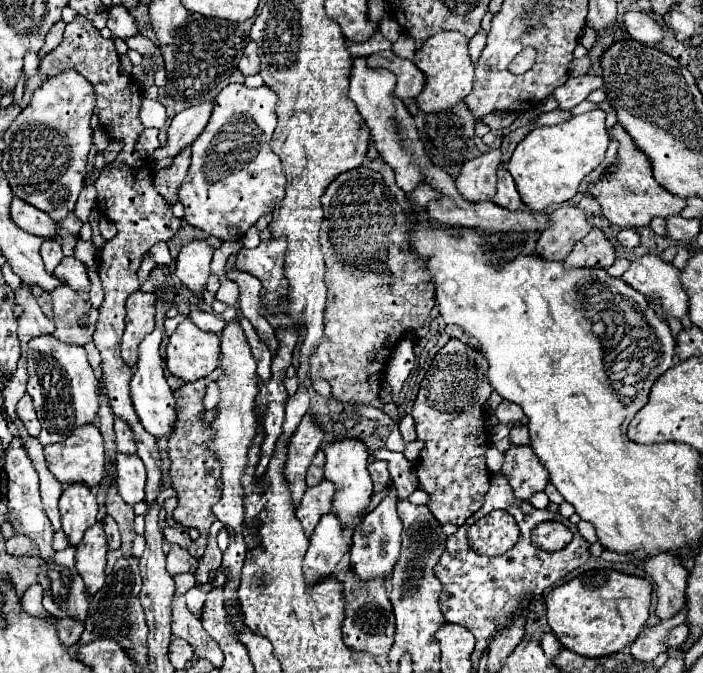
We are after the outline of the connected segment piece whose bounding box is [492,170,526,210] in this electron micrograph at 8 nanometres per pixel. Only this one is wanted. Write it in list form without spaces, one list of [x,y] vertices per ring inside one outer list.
[[[498,170],[498,192],[496,192],[492,202],[502,206],[502,208],[508,208],[508,210],[520,210],[520,208],[526,210],[524,202],[518,196],[514,180],[506,170]]]

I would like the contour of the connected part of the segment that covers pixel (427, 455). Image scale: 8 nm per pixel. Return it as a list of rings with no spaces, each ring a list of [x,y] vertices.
[[[456,338],[448,340],[448,344],[442,346],[440,352],[434,356],[420,384],[420,392],[416,396],[414,408],[410,412],[410,416],[416,420],[418,440],[424,442],[424,448],[420,450],[420,462],[416,464],[416,474],[420,480],[418,488],[430,496],[428,508],[432,510],[432,514],[436,516],[440,524],[452,522],[456,526],[462,526],[474,512],[482,508],[484,496],[488,492],[492,474],[486,466],[486,448],[490,446],[490,432],[484,422],[486,420],[484,402],[492,394],[492,386],[488,384],[486,368],[488,368],[488,362],[476,348]]]

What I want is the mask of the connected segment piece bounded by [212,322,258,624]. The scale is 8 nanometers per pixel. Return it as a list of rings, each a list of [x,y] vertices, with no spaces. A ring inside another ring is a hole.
[[[232,322],[224,328],[222,332],[222,358],[220,358],[220,368],[224,370],[220,384],[222,400],[218,402],[218,416],[212,422],[212,432],[214,432],[214,452],[222,460],[222,484],[224,484],[224,494],[222,500],[212,508],[216,518],[228,528],[236,532],[236,538],[230,538],[230,546],[224,552],[224,562],[222,562],[222,572],[228,572],[230,578],[224,584],[224,596],[226,596],[226,612],[228,612],[228,622],[234,624],[234,616],[230,614],[230,602],[236,596],[238,584],[240,584],[240,570],[244,564],[246,556],[246,546],[244,546],[244,536],[242,536],[242,524],[244,524],[244,490],[240,484],[240,476],[246,468],[248,462],[248,448],[256,436],[256,414],[254,414],[254,396],[258,394],[256,390],[256,362],[250,354],[248,340],[244,336],[244,330],[238,326],[238,322]]]

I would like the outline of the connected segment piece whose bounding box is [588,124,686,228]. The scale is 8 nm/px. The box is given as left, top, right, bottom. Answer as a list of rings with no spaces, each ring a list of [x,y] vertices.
[[[618,124],[614,130],[610,130],[610,136],[616,136],[620,142],[618,148],[618,164],[616,164],[616,172],[608,174],[608,176],[600,176],[600,180],[596,184],[590,186],[590,194],[600,202],[604,216],[622,228],[642,228],[642,226],[650,226],[652,218],[660,216],[660,218],[668,218],[668,216],[676,216],[686,208],[686,200],[670,194],[666,188],[662,188],[654,176],[652,176],[652,164],[648,160],[648,156],[644,156],[644,152],[640,152],[640,148],[636,148],[634,140],[626,134],[626,130]]]

